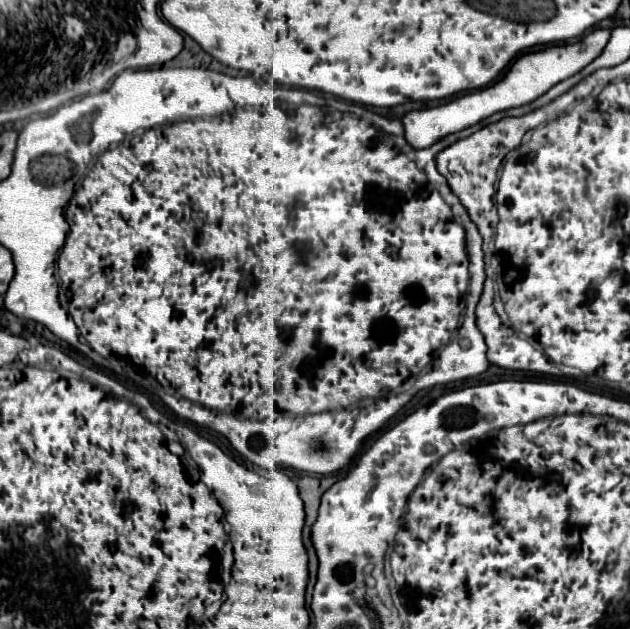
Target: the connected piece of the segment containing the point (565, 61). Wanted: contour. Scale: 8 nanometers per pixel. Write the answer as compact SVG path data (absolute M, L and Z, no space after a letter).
M593 29L591 33L583 35L579 41L575 43L567 43L567 45L551 45L539 51L531 51L521 55L513 67L509 67L509 71L505 73L505 77L499 83L493 83L489 87L459 95L443 105L431 107L431 109L419 109L419 111L409 111L403 115L401 123L405 129L405 139L411 147L415 149L423 149L433 145L435 141L439 141L441 137L461 131L463 127L469 127L497 111L503 109L511 109L511 107L519 107L525 103L535 101L537 97L541 97L543 93L547 93L553 85L557 85L559 81L575 75L577 71L581 71L585 65L589 65L607 45L609 41L609 29Z

